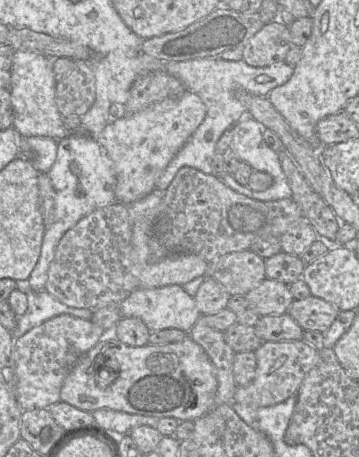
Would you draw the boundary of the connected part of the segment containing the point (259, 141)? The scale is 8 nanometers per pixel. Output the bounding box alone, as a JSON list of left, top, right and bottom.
[220,115,292,201]

